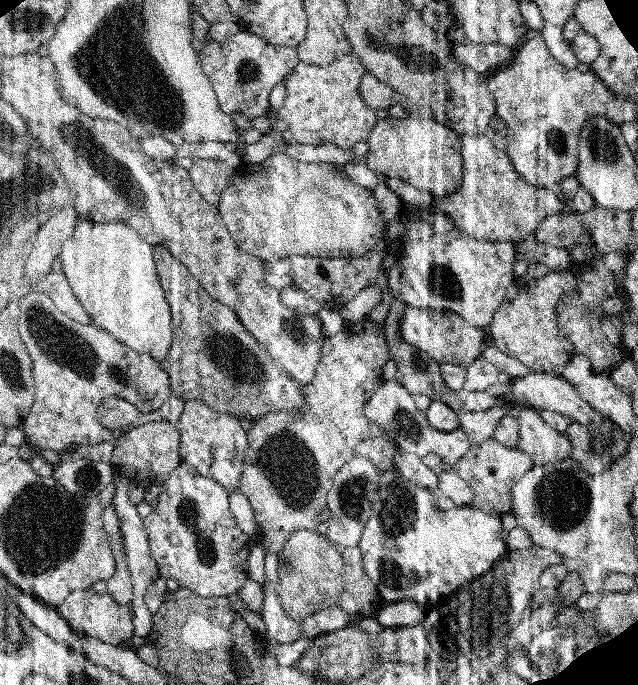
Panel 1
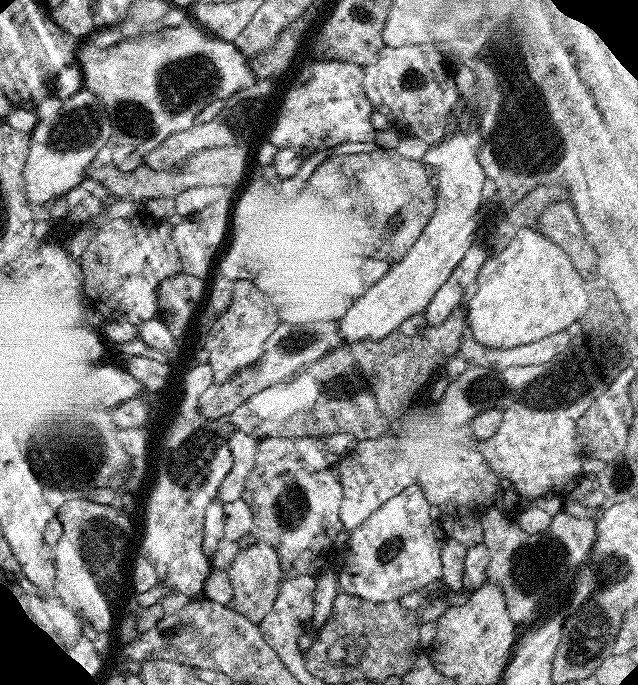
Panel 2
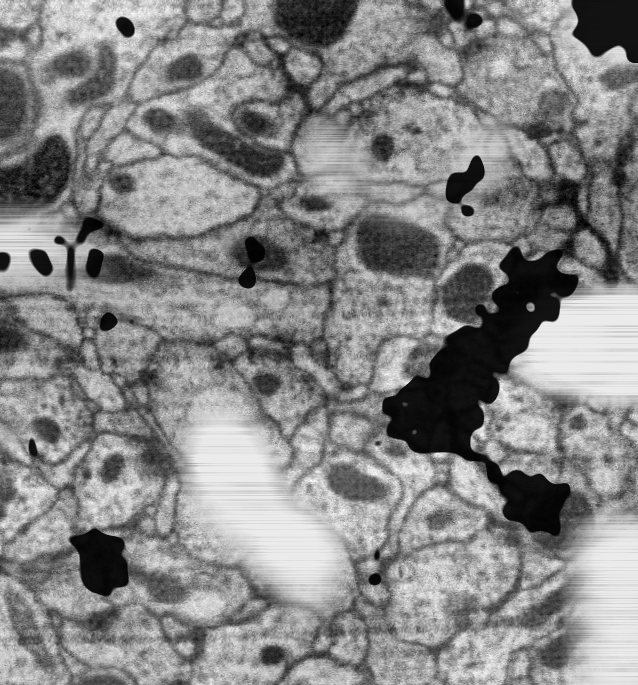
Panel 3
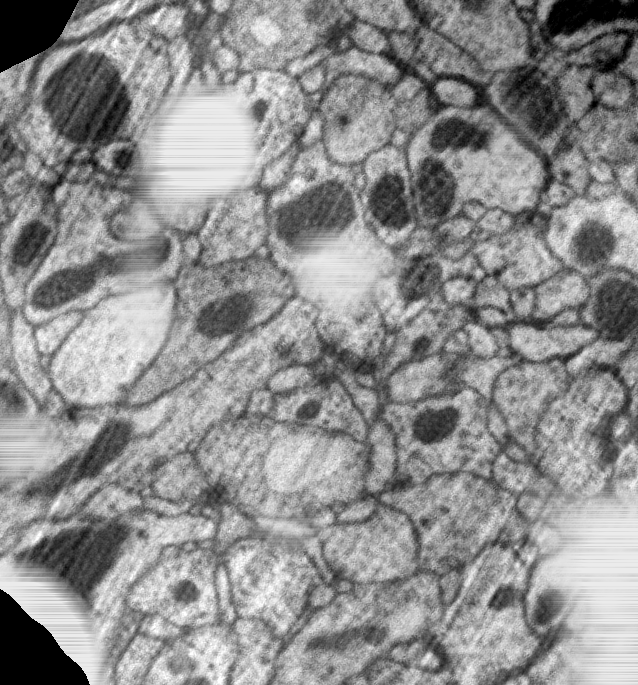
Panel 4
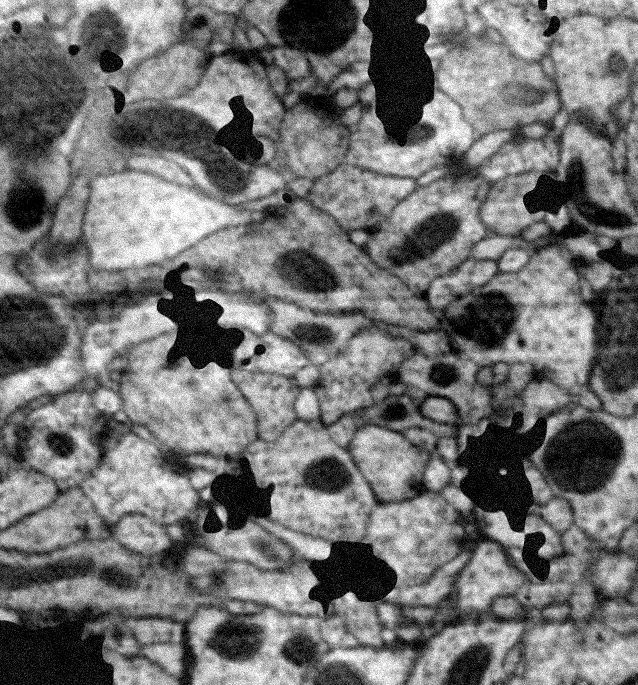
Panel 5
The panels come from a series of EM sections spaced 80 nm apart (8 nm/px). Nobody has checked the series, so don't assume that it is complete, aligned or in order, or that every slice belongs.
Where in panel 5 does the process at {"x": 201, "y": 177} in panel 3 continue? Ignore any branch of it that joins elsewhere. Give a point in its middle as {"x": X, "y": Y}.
{"x": 133, "y": 219}

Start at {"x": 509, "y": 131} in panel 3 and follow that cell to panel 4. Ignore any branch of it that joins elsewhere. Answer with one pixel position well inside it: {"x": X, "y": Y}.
{"x": 381, "y": 66}

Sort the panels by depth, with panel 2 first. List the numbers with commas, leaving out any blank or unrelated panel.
2, 5, 1, 4, 3

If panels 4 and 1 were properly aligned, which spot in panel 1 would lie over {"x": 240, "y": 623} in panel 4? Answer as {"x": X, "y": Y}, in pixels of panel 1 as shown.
{"x": 303, "y": 52}

